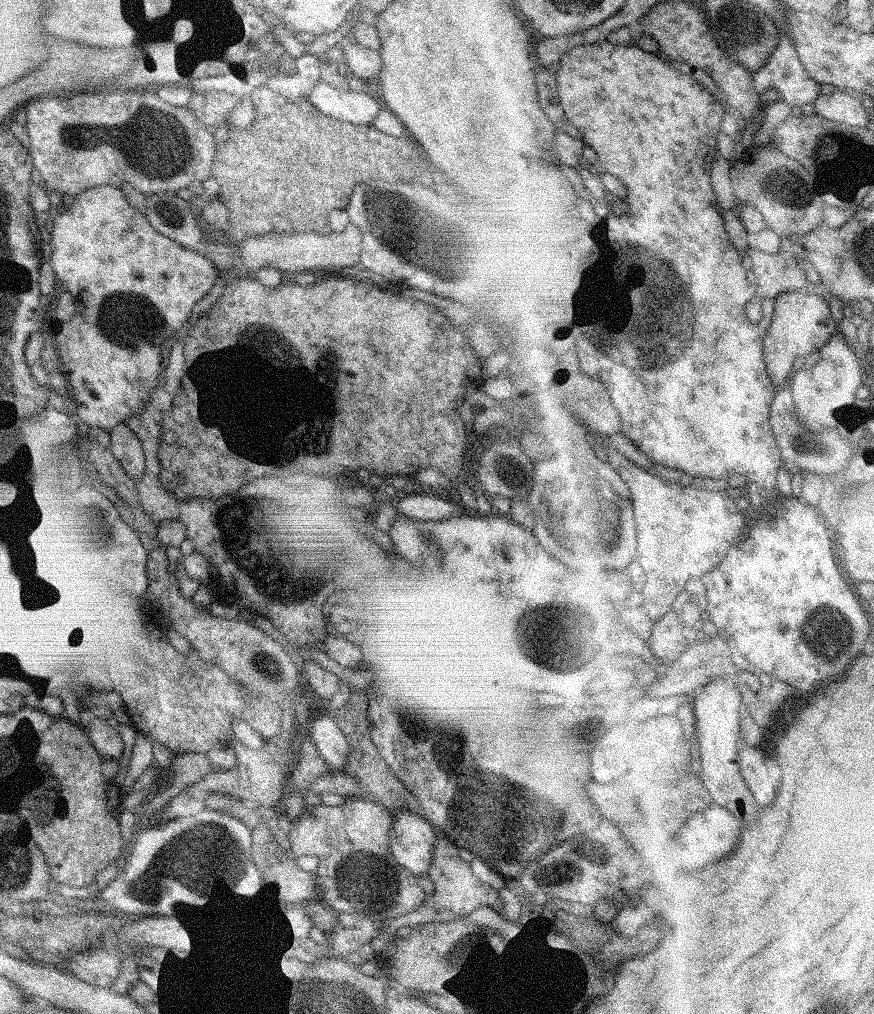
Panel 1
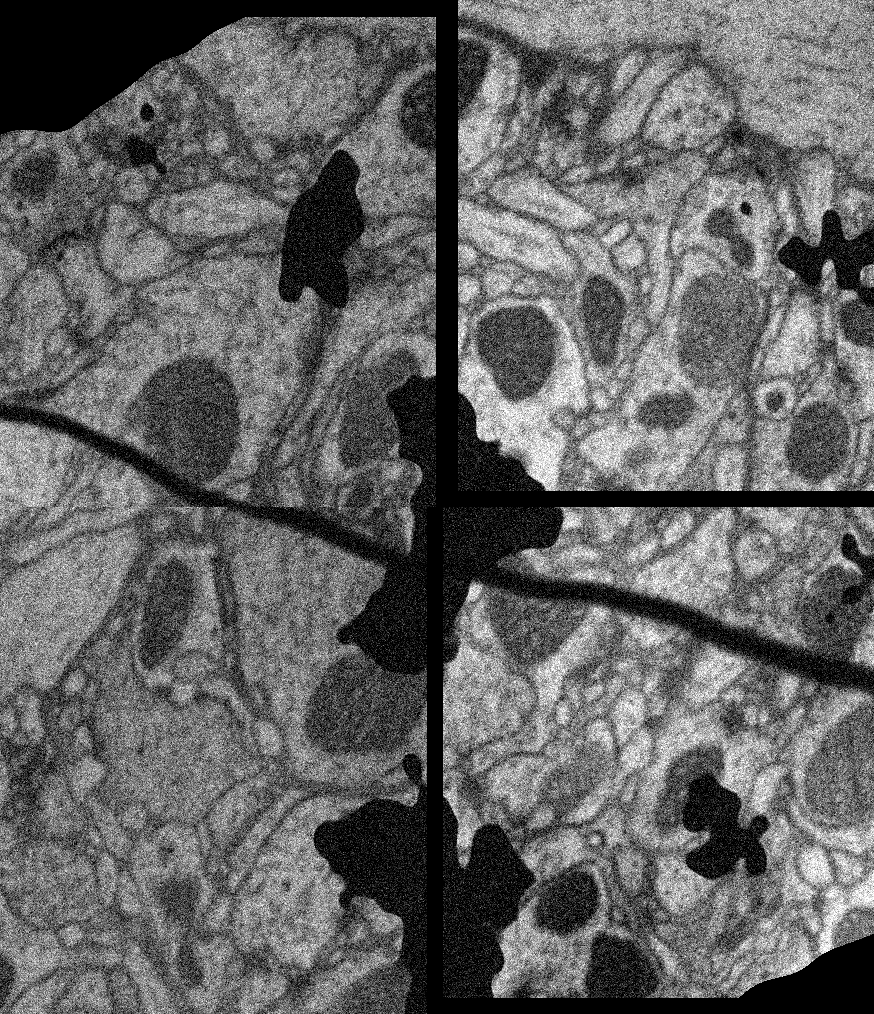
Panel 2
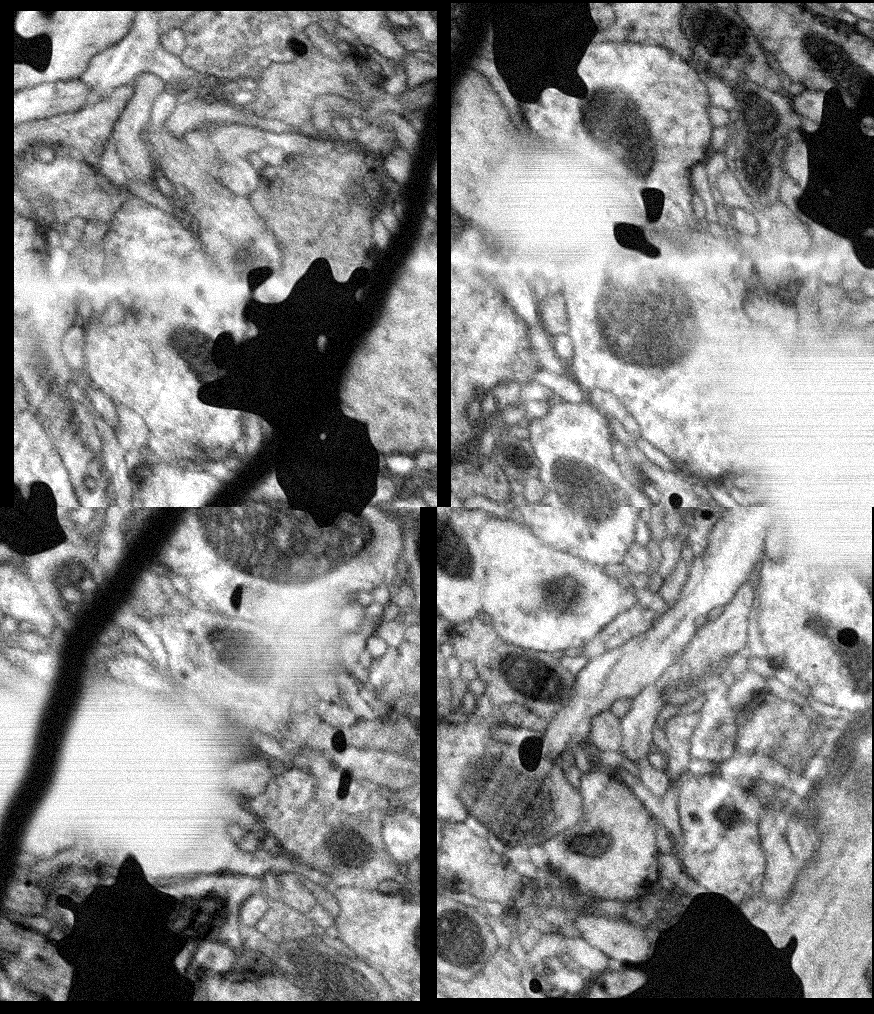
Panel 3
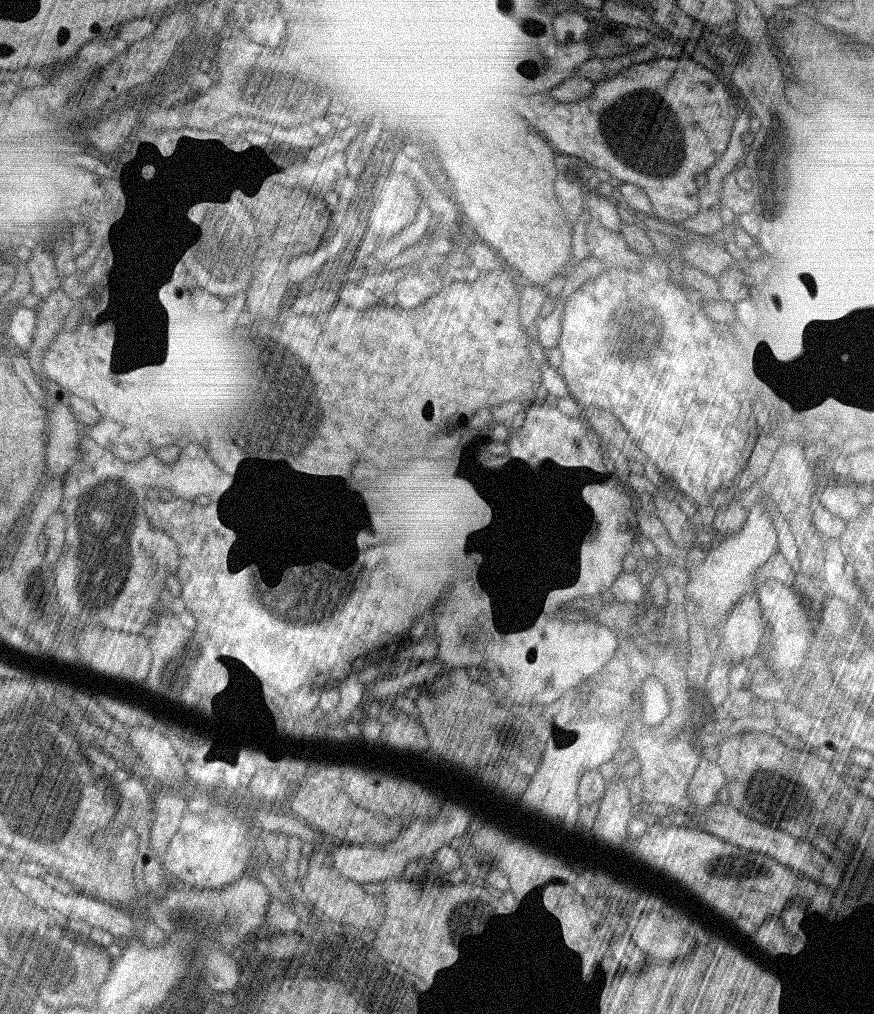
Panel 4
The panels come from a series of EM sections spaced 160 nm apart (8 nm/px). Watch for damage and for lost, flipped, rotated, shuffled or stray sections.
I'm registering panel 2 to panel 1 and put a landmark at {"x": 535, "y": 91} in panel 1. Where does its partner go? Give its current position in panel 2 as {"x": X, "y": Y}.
{"x": 14, "y": 542}

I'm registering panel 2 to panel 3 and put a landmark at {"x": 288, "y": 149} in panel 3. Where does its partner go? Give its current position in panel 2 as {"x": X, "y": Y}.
{"x": 134, "y": 797}

